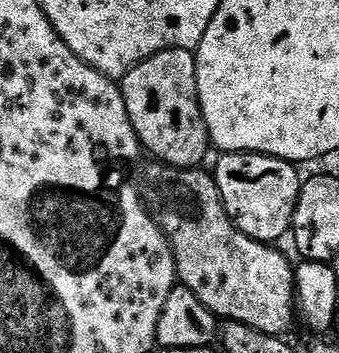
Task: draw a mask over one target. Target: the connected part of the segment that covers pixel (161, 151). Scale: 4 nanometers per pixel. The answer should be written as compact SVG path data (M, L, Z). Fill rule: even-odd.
M171 47L168 51L154 53L128 71L122 80L122 90L126 113L130 113L130 121L140 139L141 148L147 154L149 151L153 160L169 163L172 167L200 167L200 162L210 146L210 140L196 88L196 56L193 52L181 47Z

